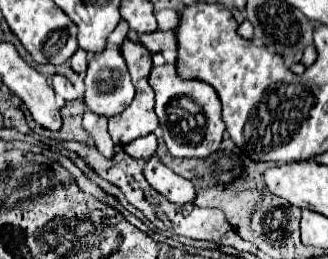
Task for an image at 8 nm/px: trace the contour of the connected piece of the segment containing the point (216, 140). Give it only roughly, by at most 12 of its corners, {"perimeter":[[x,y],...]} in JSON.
{"perimeter":[[176,64],[154,66],[168,152],[206,158],[224,132],[220,100]]}

